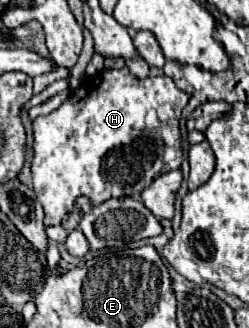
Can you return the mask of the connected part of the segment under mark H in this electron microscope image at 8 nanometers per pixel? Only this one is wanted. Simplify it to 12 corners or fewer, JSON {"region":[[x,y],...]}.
{"region":[[123,69],[33,121],[45,225],[183,161],[189,95]]}

